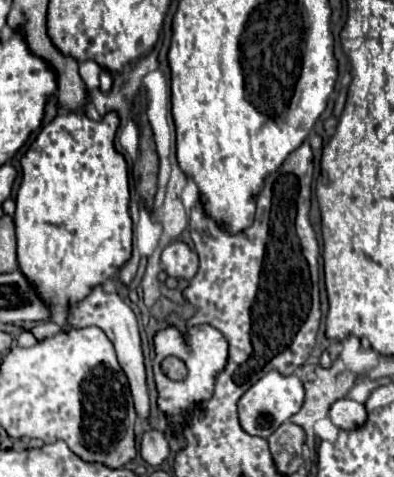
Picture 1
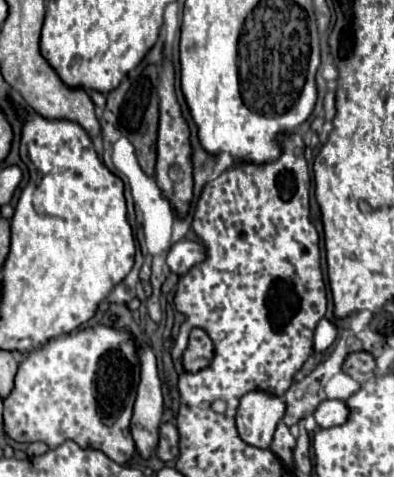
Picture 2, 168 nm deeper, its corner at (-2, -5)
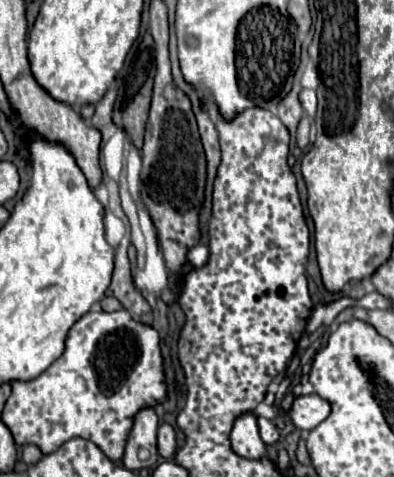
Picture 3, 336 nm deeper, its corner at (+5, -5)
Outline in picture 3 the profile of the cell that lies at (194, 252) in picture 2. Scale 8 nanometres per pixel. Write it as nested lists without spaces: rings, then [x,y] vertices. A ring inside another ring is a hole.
[[[194,245],[192,249],[188,249],[186,253],[188,263],[192,263],[194,267],[202,267],[208,261],[208,247],[206,245]]]

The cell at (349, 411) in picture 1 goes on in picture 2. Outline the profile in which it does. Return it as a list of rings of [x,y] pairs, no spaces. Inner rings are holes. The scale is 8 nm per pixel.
[[[323,401],[319,403],[319,407],[315,409],[315,421],[319,427],[335,427],[347,421],[349,409],[343,401]]]

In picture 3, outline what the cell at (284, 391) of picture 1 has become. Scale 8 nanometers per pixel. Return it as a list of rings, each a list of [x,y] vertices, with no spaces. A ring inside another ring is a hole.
[[[244,413],[236,417],[230,433],[231,447],[242,457],[260,459],[266,453],[266,445],[258,433],[258,415]]]

